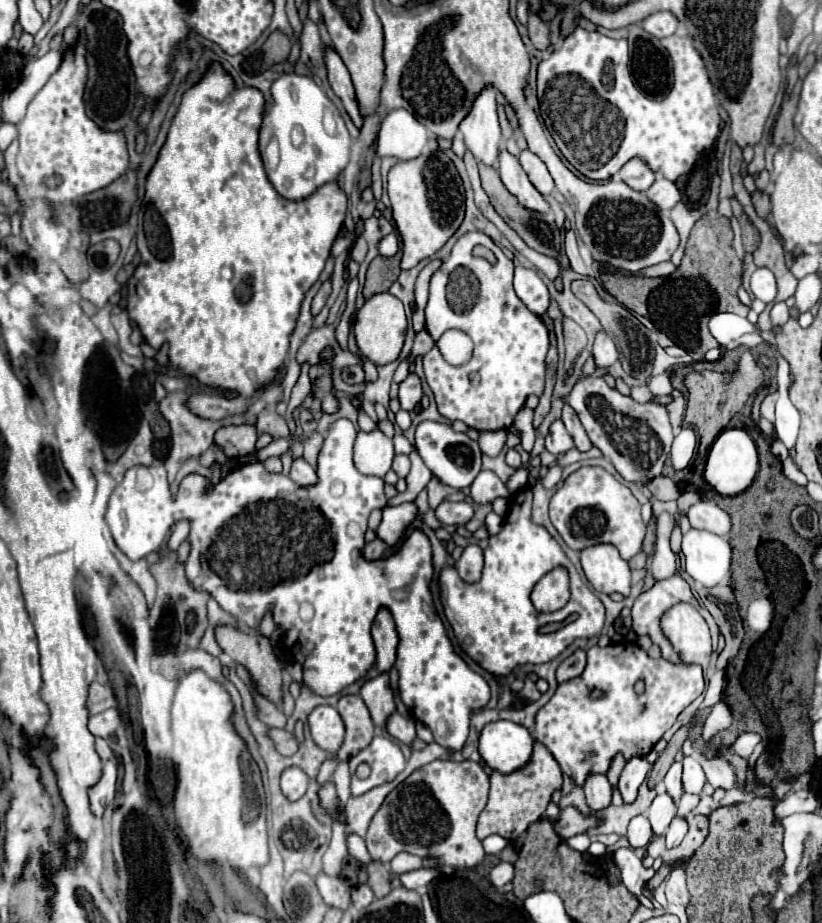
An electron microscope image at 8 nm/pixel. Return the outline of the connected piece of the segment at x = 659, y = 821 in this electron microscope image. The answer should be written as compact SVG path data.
M660 792L654 798L652 806L648 808L646 816L648 816L650 824L652 824L654 834L656 836L664 836L668 826L670 826L670 822L672 822L672 818L676 816L676 804L672 802L672 798L666 792Z

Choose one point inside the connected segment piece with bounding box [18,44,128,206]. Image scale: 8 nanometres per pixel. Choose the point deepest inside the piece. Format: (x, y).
(63, 155)

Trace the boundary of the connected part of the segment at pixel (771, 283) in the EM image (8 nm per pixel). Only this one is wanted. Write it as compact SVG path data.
M756 268L756 272L750 278L750 290L754 298L762 302L774 302L776 298L776 280L774 274L768 268Z

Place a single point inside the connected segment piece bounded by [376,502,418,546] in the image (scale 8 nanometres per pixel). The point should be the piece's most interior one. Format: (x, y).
(395, 519)

